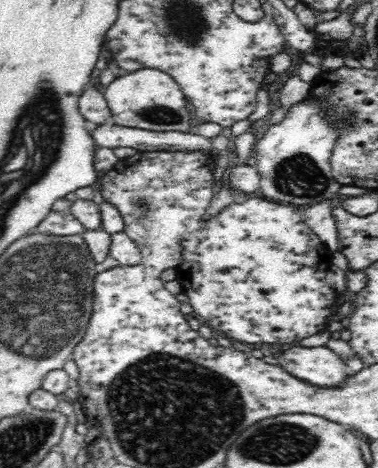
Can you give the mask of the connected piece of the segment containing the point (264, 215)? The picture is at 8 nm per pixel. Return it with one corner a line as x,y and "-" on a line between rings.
251,198
244,203
232,203
228,207
220,210
217,215
214,215
208,221
201,223
194,232
189,236
185,243
184,260
182,264
176,268
177,280
182,284
183,291
190,299
190,304
194,312
203,316
205,322
222,335
228,336
232,340
240,342
248,342
254,344
257,342
266,342
266,344
288,344
288,342
301,341
303,338
308,338
316,332
324,332
325,326
328,325
329,314
334,312
337,304
336,292
326,281
324,275
331,266
332,255
330,251
320,240
320,237
306,224
303,219
301,209
286,206
268,201
264,198

